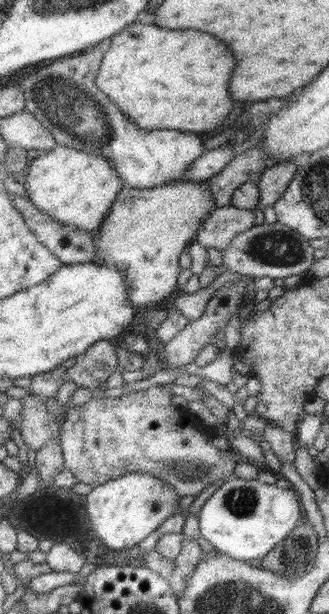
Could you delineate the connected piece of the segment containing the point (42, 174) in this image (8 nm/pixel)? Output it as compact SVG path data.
M56 144L50 151L31 161L27 176L28 201L42 213L54 217L66 227L94 231L102 226L125 183L109 157Z

